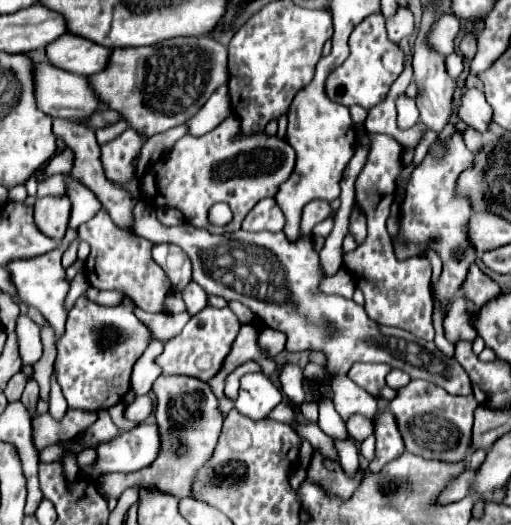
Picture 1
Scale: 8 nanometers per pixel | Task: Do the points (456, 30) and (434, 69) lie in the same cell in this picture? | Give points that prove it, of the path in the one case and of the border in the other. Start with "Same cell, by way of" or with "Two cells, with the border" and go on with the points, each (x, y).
Two cells, with the border (440, 13), (436, 22), (433, 22), (433, 25), (428, 29), (425, 40), (429, 48), (441, 53), (445, 57)

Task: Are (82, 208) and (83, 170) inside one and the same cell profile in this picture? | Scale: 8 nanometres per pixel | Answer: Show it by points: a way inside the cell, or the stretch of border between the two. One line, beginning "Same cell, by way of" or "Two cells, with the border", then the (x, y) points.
Two cells, with the border (71, 173), (75, 180), (81, 182), (83, 186), (89, 188), (97, 196), (101, 201), (102, 209)

